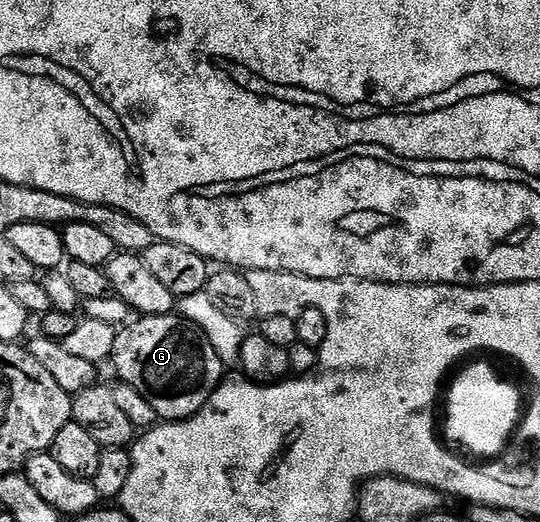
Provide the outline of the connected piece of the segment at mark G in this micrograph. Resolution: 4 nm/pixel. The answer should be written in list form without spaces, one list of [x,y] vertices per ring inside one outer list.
[[[179,314],[146,315],[121,326],[116,332],[116,344],[112,350],[111,362],[116,363],[119,382],[134,385],[150,405],[154,405],[157,416],[164,421],[189,419],[194,417],[210,401],[217,387],[226,378],[226,366],[219,359],[218,353],[204,335],[193,323]]]

